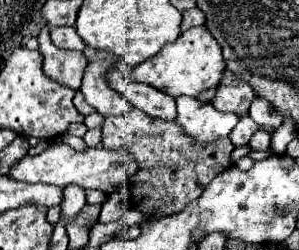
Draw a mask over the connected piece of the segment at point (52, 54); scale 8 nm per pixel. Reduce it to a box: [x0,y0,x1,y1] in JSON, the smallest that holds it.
[37,24,87,90]

